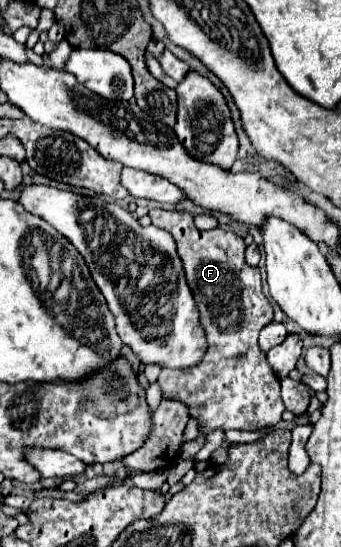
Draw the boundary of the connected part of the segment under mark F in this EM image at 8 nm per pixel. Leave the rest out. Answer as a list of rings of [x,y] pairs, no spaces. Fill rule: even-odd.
[[[152,209],[150,217],[156,227],[170,231],[176,239],[186,279],[196,295],[200,321],[208,337],[208,351],[200,365],[184,371],[160,371],[158,385],[162,397],[184,403],[188,415],[198,421],[204,439],[216,429],[258,431],[276,427],[286,409],[280,397],[280,379],[258,347],[260,329],[272,321],[272,305],[262,293],[258,267],[250,267],[244,261],[244,239],[222,229],[198,231],[194,217],[186,211]]]

